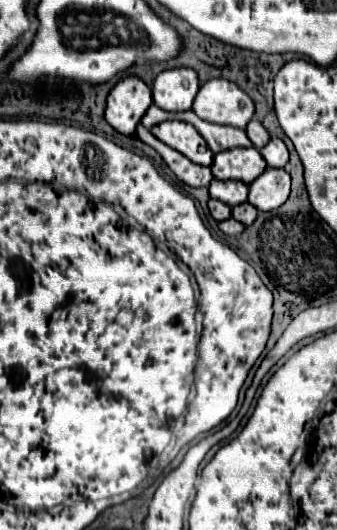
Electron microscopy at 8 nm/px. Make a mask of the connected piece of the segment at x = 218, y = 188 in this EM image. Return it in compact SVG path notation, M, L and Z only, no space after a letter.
M214 178L208 190L210 190L210 198L216 198L230 206L238 206L246 202L246 196L248 196L248 186L244 182L230 182L230 180L222 182Z

